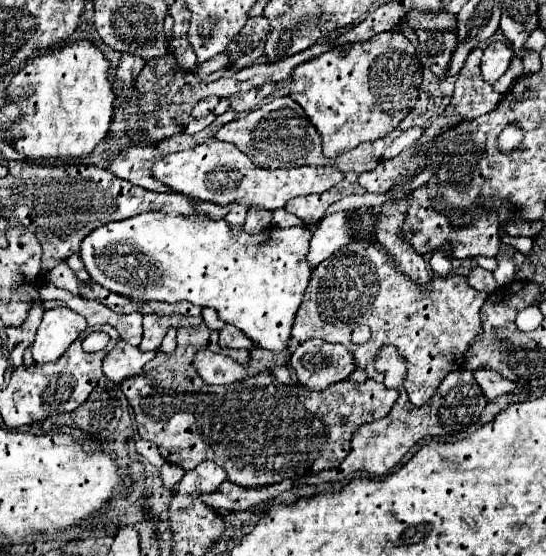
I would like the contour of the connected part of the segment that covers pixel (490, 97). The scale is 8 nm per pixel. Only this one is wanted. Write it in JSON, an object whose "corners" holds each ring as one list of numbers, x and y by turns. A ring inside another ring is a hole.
{"corners":[[473,49,469,53,469,57,465,59,463,69,457,75,455,81,455,93,453,99,447,107,447,111,435,121,435,125,427,127,425,133,421,135,421,143,427,143,429,139,435,137,435,133,439,133,439,129,447,129,449,125,461,121,461,119,475,119,483,113,489,113,501,99,501,93,495,93,491,83,483,81,481,77,481,49]]}

